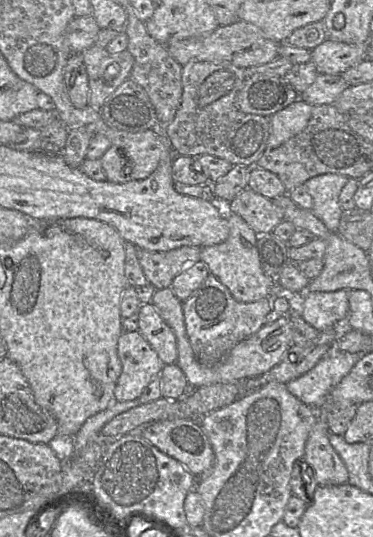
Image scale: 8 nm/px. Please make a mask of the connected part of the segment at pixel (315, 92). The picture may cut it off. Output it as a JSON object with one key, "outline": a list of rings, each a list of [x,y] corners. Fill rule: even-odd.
{"outline":[[[319,74],[299,99],[312,106],[332,105],[348,87],[341,75]]]}

